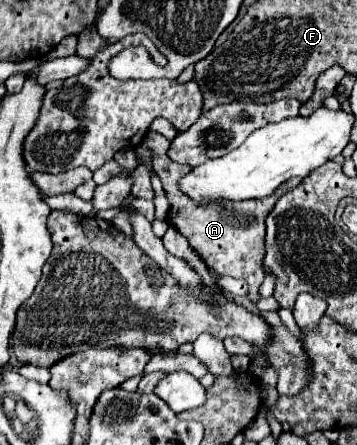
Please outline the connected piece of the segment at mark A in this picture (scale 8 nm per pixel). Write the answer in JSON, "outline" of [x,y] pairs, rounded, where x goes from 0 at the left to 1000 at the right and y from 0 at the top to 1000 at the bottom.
{"outline":[[[415,297],[403,319],[426,333],[431,342],[431,382],[448,396],[471,454],[476,454],[476,476],[471,476],[471,494],[482,499],[482,508],[527,535],[532,553],[566,575],[566,584],[577,589],[577,598],[611,616],[611,620],[650,620],[650,625],[683,625],[700,643],[700,661],[717,665],[723,647],[739,629],[739,602],[734,602],[734,575],[739,575],[739,494],[751,485],[751,476],[768,467],[773,449],[801,436],[818,418],[807,409],[796,409],[796,418],[784,418],[784,427],[773,427],[773,436],[739,445],[739,449],[706,449],[706,454],[639,454],[639,449],[616,449],[616,454],[594,454],[594,458],[571,458],[555,463],[543,458],[527,440],[515,440],[499,422],[499,404],[527,391],[532,373],[515,369],[493,369],[465,351],[465,337],[476,328],[471,310],[459,310],[443,297]]]}

